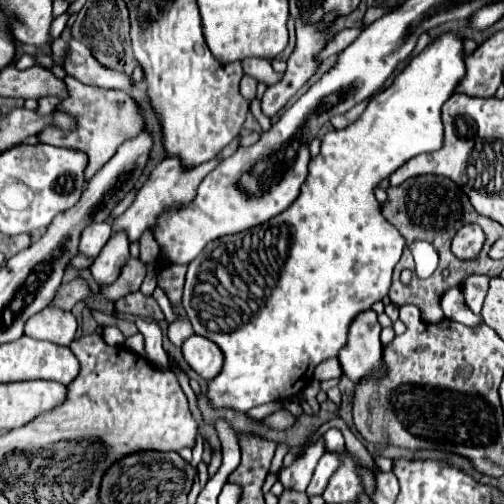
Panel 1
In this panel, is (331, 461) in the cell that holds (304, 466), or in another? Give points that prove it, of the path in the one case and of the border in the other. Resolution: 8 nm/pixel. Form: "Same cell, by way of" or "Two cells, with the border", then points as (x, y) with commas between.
Two cells, with the border (306, 491), (306, 488), (308, 488), (312, 481), (314, 470), (325, 451)

